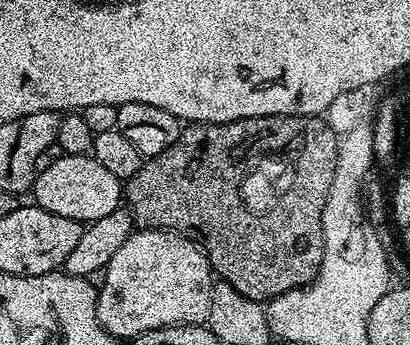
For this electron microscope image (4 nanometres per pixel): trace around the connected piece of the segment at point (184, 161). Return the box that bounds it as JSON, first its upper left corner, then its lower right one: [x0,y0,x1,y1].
[124,116,339,303]

